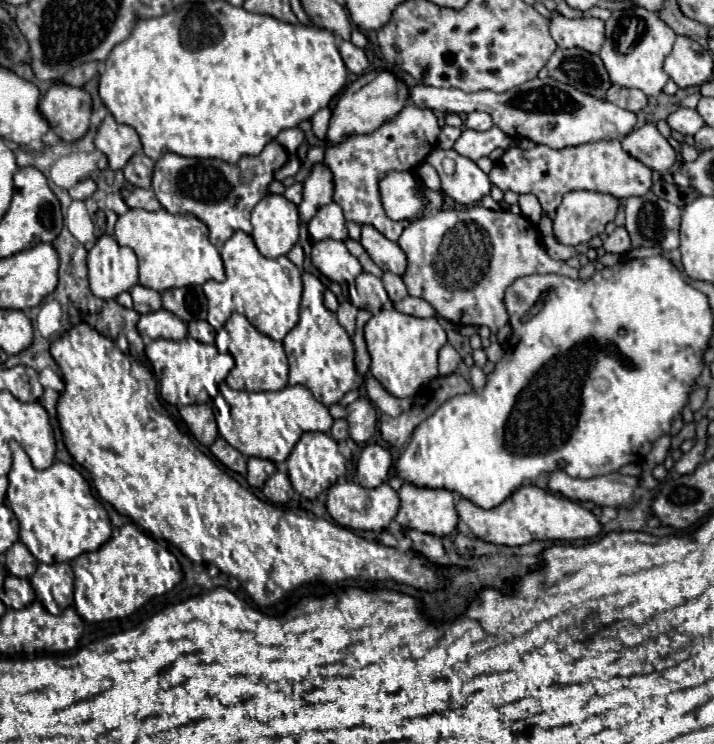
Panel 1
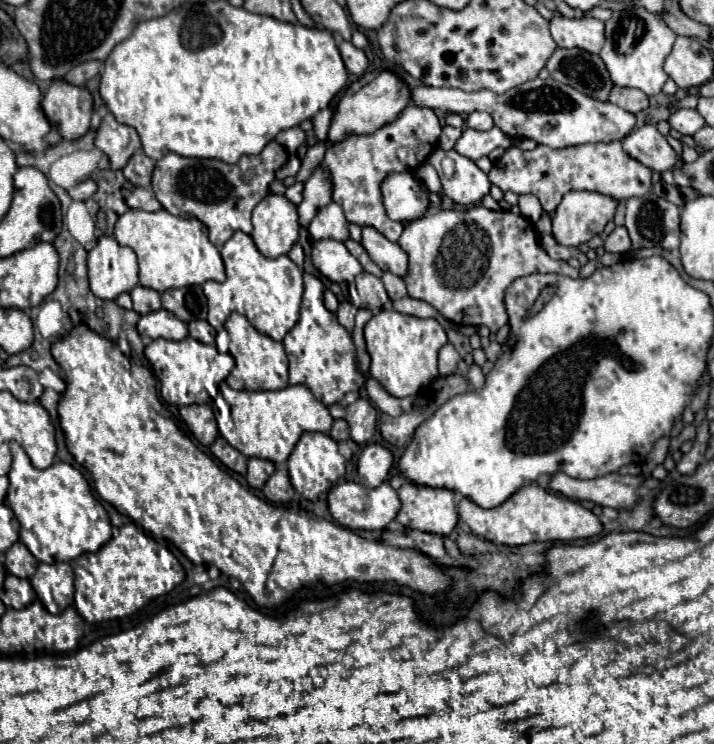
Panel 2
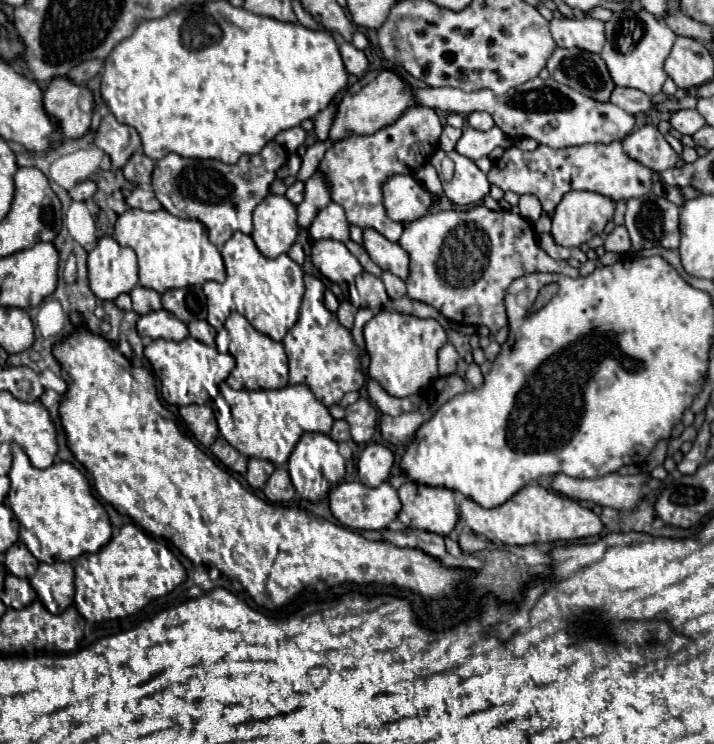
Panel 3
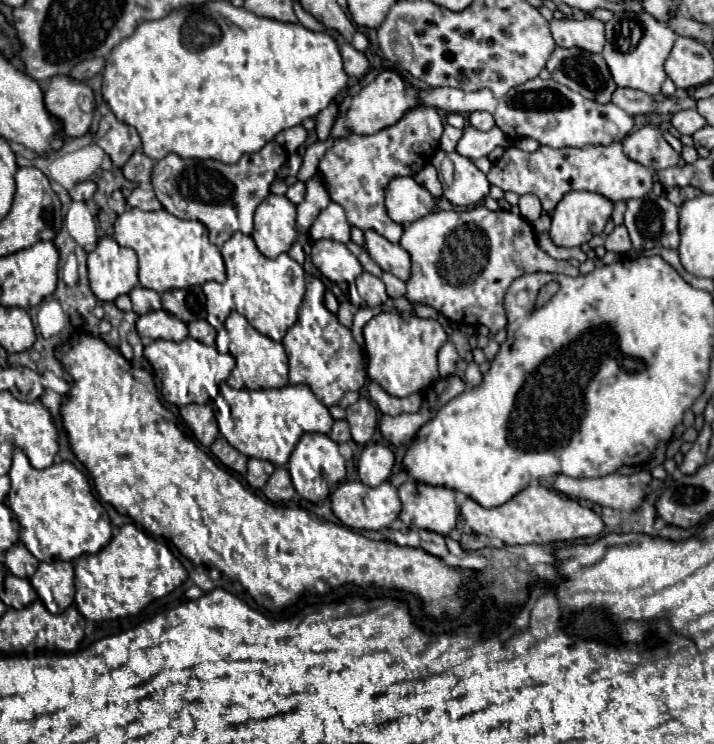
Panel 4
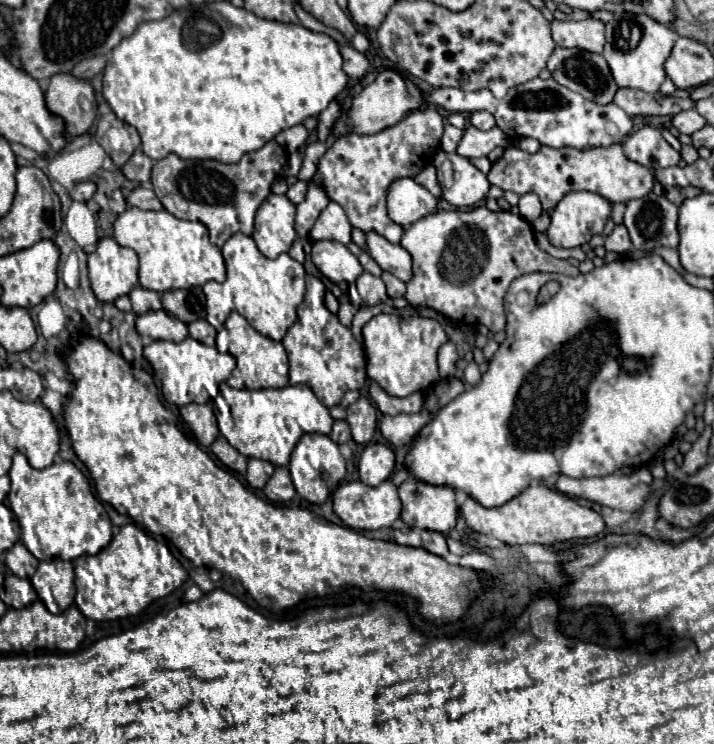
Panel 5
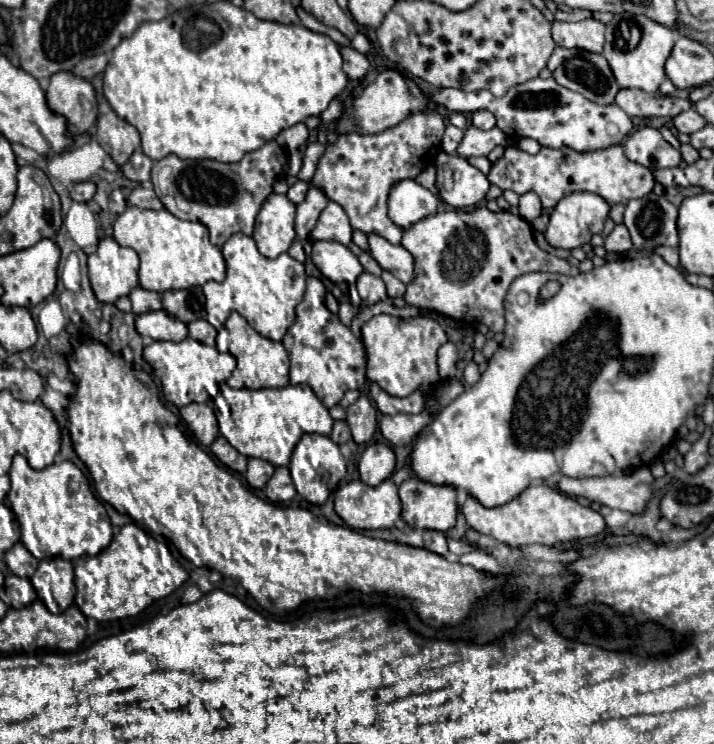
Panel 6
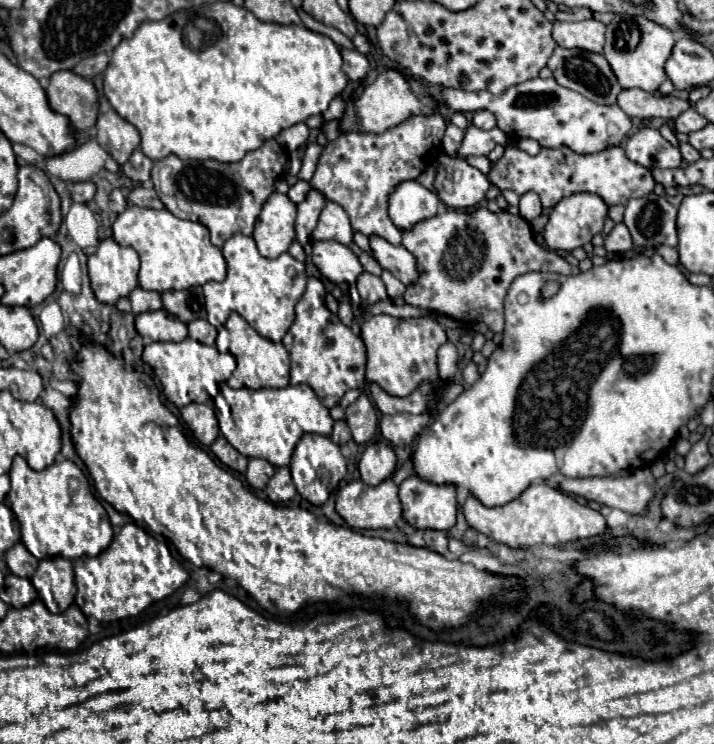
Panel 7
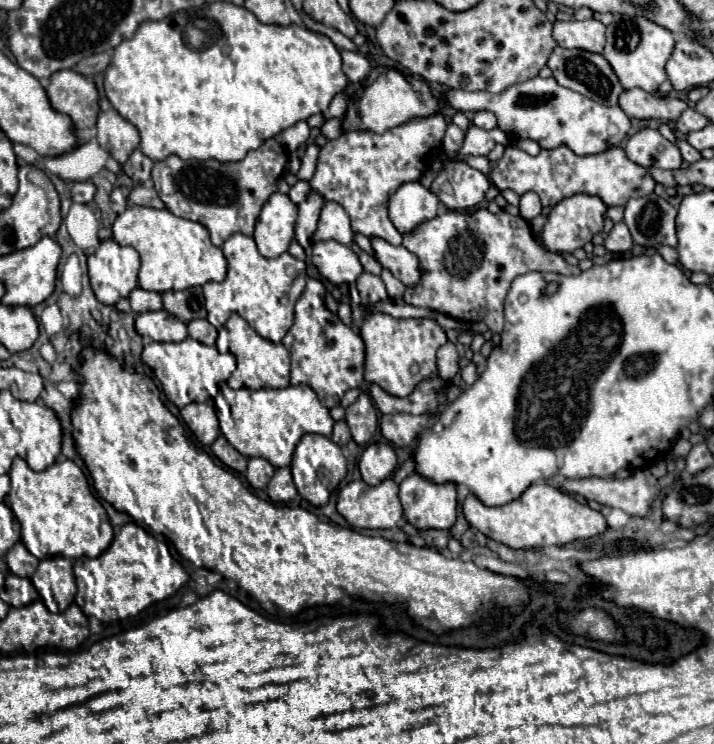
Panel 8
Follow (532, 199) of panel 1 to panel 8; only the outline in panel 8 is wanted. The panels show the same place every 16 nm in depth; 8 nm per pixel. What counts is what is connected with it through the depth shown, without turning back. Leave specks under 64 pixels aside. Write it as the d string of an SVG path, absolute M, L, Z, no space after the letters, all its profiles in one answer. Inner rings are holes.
M526 192L526 194L520 197L519 211L520 215L526 218L526 220L536 218L536 216L542 212L540 198L538 198L534 192Z

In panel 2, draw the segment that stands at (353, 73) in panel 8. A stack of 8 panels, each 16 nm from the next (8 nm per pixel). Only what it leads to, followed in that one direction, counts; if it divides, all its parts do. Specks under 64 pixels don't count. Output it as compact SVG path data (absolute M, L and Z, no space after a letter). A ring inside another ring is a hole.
M340 42L340 54L342 54L344 66L350 74L362 76L366 72L366 68L368 68L366 54L362 50L358 50L352 42Z

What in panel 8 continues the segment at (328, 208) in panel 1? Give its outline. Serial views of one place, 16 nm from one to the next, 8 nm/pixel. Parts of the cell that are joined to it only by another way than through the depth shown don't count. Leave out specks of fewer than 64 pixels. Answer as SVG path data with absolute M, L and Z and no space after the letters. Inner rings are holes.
M324 202L314 238L316 240L336 240L340 244L352 242L354 232L350 228L350 218L338 202Z

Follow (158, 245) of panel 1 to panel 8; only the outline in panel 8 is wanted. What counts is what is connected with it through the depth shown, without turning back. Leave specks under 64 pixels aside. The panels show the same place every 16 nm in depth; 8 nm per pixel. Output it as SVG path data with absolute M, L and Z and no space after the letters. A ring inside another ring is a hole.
M128 206L114 222L114 240L120 246L138 250L142 266L138 272L138 286L144 290L166 292L202 286L210 280L222 282L226 278L226 258L218 246L210 242L208 230L200 222L174 216L170 210L154 210L144 206Z

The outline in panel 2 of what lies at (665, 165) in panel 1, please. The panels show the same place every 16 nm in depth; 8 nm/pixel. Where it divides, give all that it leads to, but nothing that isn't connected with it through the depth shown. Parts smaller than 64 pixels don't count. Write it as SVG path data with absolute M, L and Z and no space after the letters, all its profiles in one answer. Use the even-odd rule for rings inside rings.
M646 124L634 132L630 132L622 140L624 152L634 160L642 162L650 170L664 172L678 162L678 154L666 142L666 138L658 132L656 126Z

